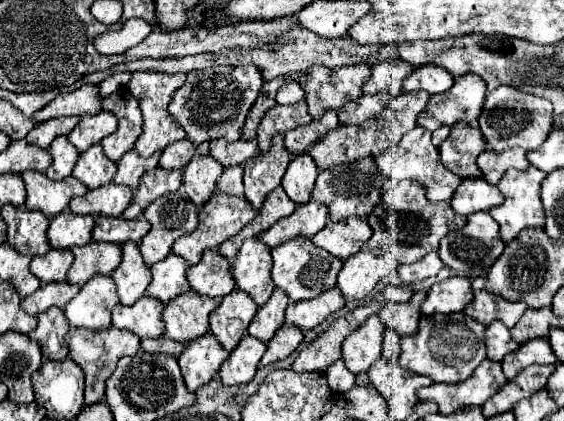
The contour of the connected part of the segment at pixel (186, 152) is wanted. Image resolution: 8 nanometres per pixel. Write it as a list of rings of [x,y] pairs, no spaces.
[[[182,139],[182,141],[176,141],[176,143],[168,145],[162,151],[160,167],[166,169],[166,171],[170,171],[170,169],[184,169],[194,155],[208,155],[208,153],[210,153],[208,143],[194,145],[188,139]]]

